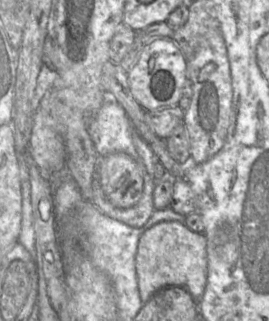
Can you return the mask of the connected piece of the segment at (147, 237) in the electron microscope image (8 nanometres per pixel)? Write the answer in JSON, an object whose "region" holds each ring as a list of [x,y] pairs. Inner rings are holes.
{"region":[[[179,221],[154,224],[140,236],[135,258],[141,300],[146,303],[157,291],[169,286],[186,289],[198,302],[207,284],[207,242],[203,233],[194,233]]]}

